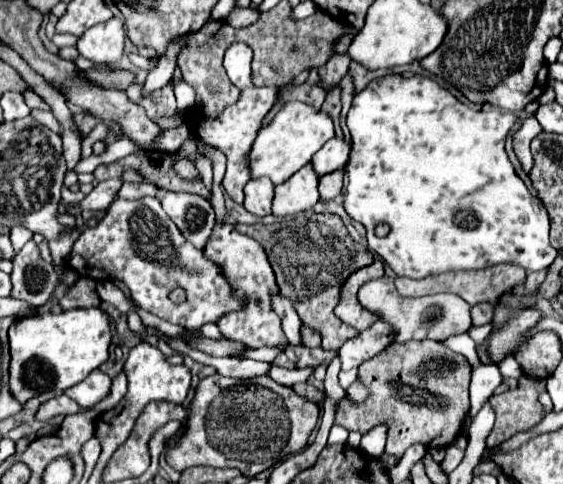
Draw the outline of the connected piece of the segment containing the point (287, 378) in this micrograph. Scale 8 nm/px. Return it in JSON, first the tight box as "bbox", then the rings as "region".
{"bbox":[270,366,314,386],"region":[[[272,366],[270,370],[270,378],[278,384],[284,386],[294,386],[298,382],[306,382],[308,376],[314,372],[314,368],[306,368],[306,370],[288,370],[288,368],[280,368],[280,366]]]}

